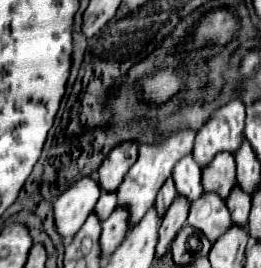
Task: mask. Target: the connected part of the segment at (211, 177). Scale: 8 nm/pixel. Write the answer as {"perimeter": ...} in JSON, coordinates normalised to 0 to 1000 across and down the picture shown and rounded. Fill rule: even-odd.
{"perimeter":[[[831,575],[831,590],[816,590],[801,619],[778,619],[770,642],[770,687],[785,716],[831,716],[839,731],[870,739],[885,701],[908,687],[893,575]]]}

